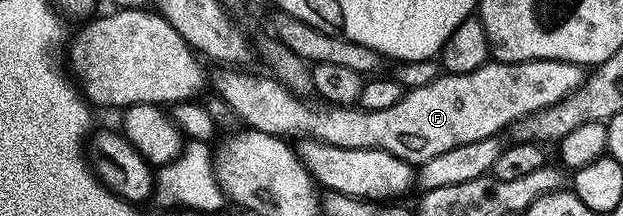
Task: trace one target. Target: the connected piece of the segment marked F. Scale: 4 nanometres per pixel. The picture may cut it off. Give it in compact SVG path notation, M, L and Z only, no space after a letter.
M489 60L484 63L484 65L479 66L477 70L474 72L466 72L465 74L450 74L447 72L441 73L441 78L436 78L433 80L433 82L428 82L425 84L425 86L416 86L413 88L413 90L405 89L403 93L401 93L400 98L397 102L394 104L390 104L390 108L382 108L381 110L362 110L357 108L356 106L329 106L327 102L323 100L311 100L312 102L307 102L308 98L301 96L297 94L296 92L292 90L288 90L286 86L283 85L279 81L279 79L273 77L273 76L265 76L266 78L263 78L260 74L248 74L252 72L245 72L243 69L236 68L231 71L232 78L220 78L216 82L216 87L214 87L215 93L220 96L221 100L225 101L226 104L230 106L230 108L233 109L233 111L237 114L239 121L243 123L247 129L250 130L257 130L258 132L266 132L267 134L274 134L277 138L283 138L285 140L299 140L302 138L316 138L320 142L326 142L330 145L337 146L338 148L344 148L344 149L378 149L378 150L385 150L386 153L392 153L395 157L401 158L402 161L411 164L413 167L419 168L421 165L423 165L424 162L433 160L436 156L441 156L444 152L448 152L451 149L458 148L459 145L464 144L470 144L472 141L481 141L483 138L491 138L493 136L499 135L501 132L499 130L507 131L509 127L511 127L513 122L517 122L522 116L526 116L527 114L533 114L534 112L538 112L538 108L550 108L550 104L558 104L558 100L562 100L566 96L570 96L576 89L579 88L579 86L584 83L584 79L586 77L586 70L585 67L579 66L576 62L559 62L558 60L530 60L529 62L498 62L495 60Z

